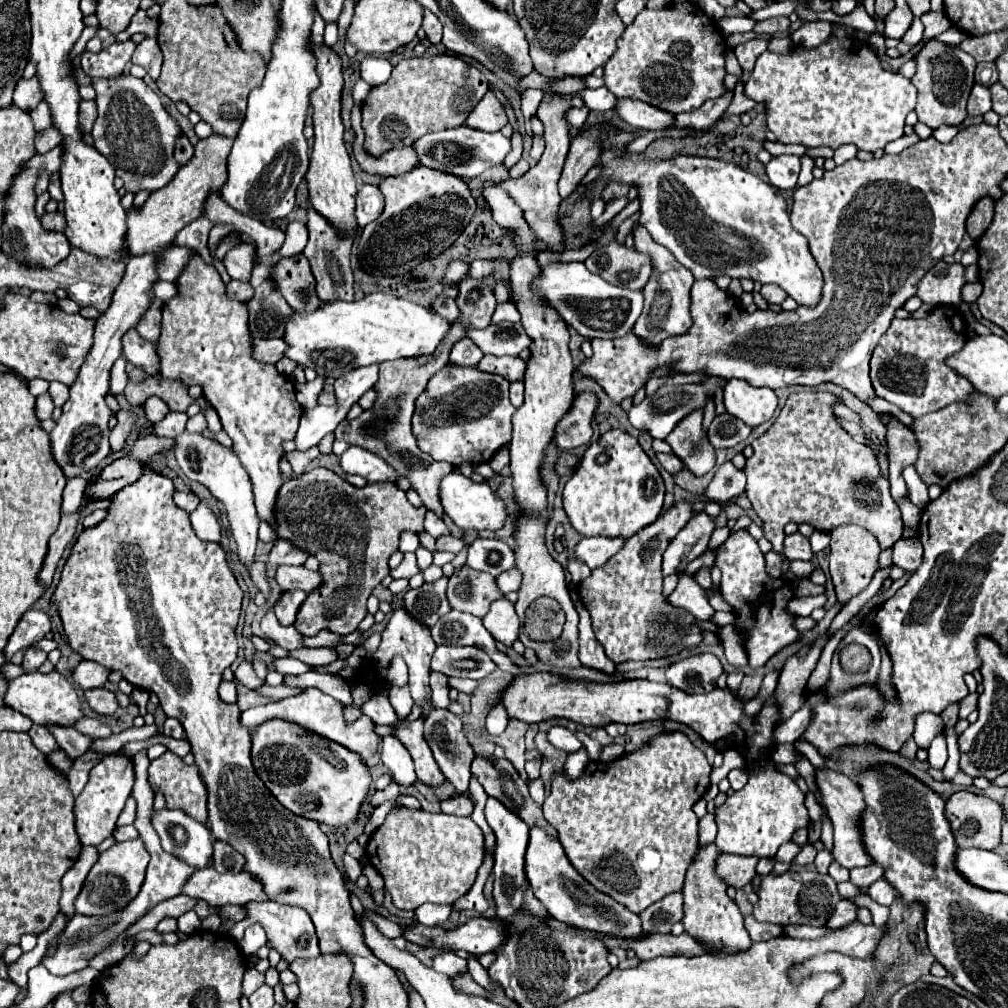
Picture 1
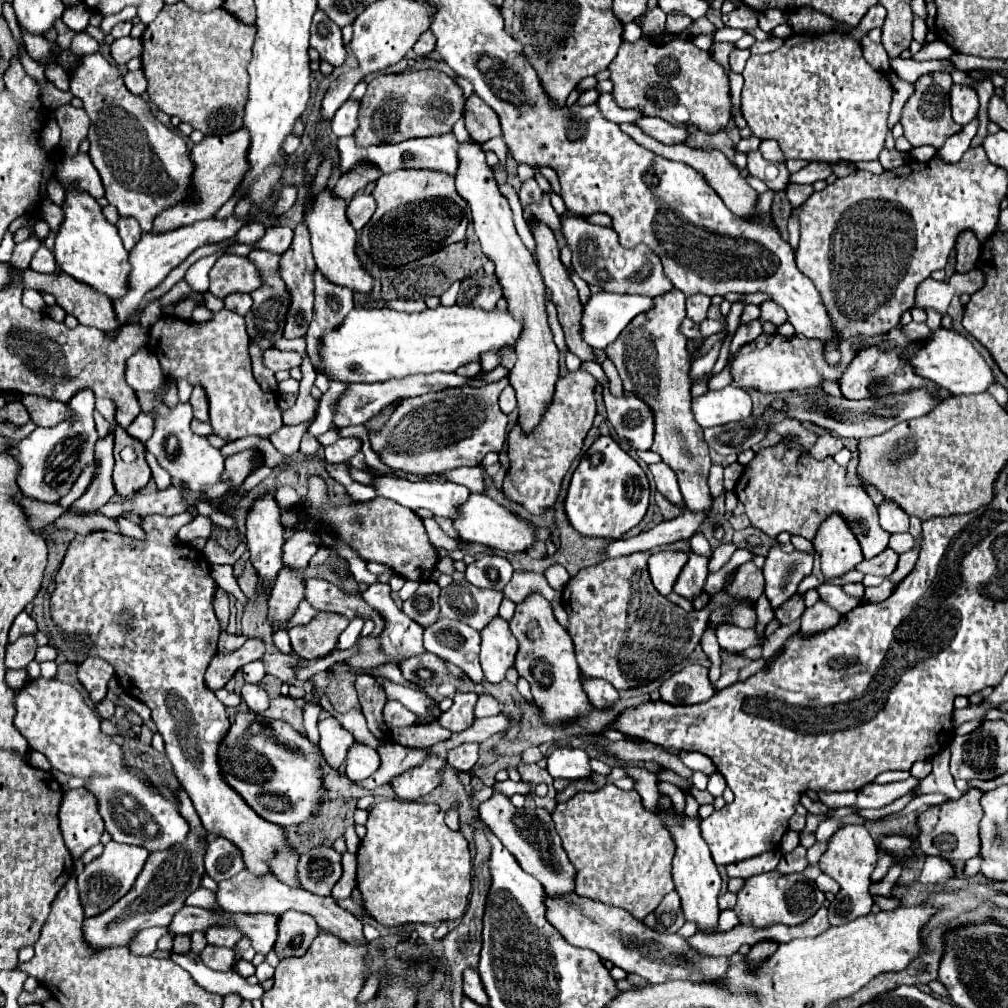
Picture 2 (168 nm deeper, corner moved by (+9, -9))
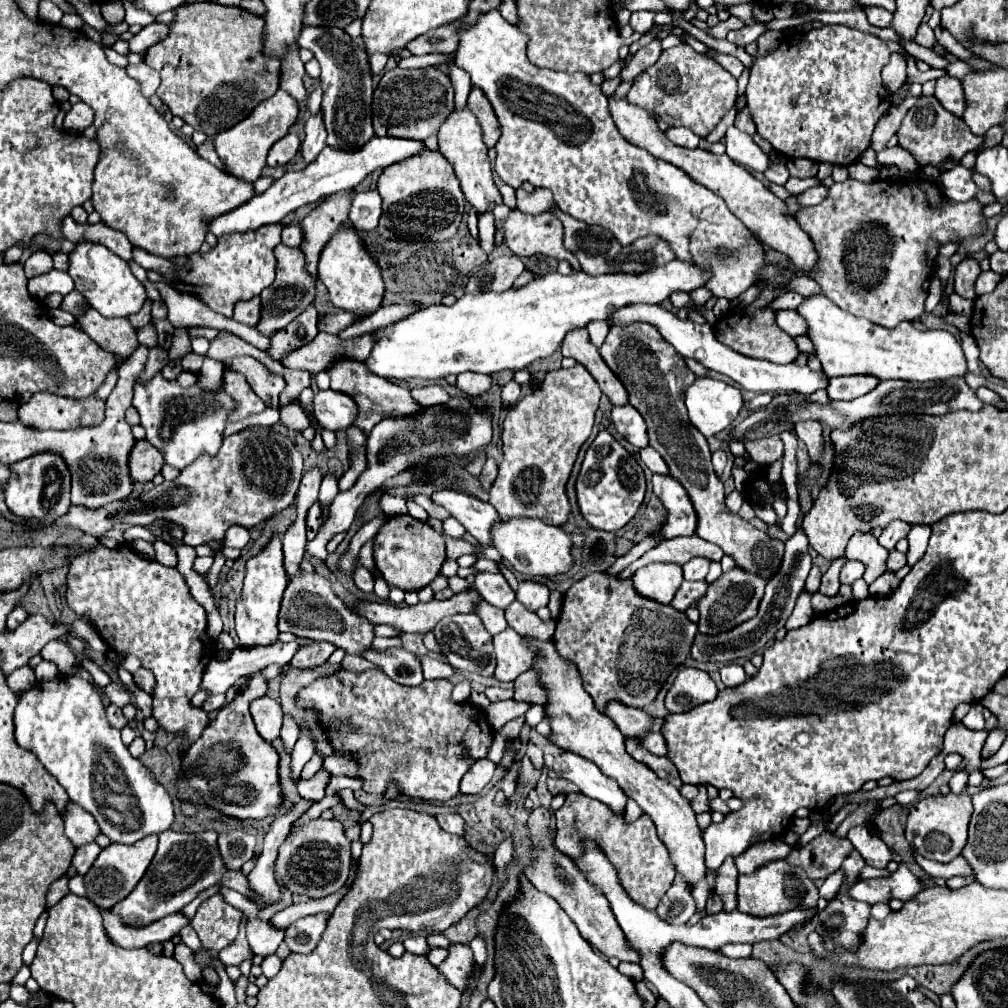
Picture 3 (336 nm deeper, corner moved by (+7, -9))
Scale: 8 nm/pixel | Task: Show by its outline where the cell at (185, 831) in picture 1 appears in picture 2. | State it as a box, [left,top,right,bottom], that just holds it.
[14,678,190,852]

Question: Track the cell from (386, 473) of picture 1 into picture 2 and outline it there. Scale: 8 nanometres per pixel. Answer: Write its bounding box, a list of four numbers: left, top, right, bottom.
[368,470,470,518]

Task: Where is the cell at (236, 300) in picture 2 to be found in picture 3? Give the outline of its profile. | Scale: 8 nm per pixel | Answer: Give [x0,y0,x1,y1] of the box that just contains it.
[234,298,260,326]

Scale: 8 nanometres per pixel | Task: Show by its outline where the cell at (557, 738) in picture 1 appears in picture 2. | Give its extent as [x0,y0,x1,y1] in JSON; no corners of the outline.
[548,748,592,778]

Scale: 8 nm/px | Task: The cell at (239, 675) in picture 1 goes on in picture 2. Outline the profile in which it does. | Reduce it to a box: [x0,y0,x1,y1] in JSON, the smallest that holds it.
[242,684,270,712]

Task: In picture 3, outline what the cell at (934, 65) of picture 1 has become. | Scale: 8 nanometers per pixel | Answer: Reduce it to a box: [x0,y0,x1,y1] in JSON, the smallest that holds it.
[896,96,984,172]

